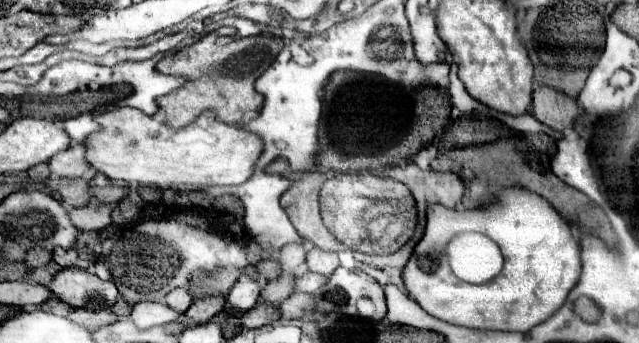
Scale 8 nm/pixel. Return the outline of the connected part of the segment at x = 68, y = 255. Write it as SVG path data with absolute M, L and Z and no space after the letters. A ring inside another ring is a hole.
M72 247L72 249L56 249L54 251L54 261L60 265L60 267L74 267L74 265L78 265L78 267L88 267L88 263L80 263L80 261L76 261L76 249Z

